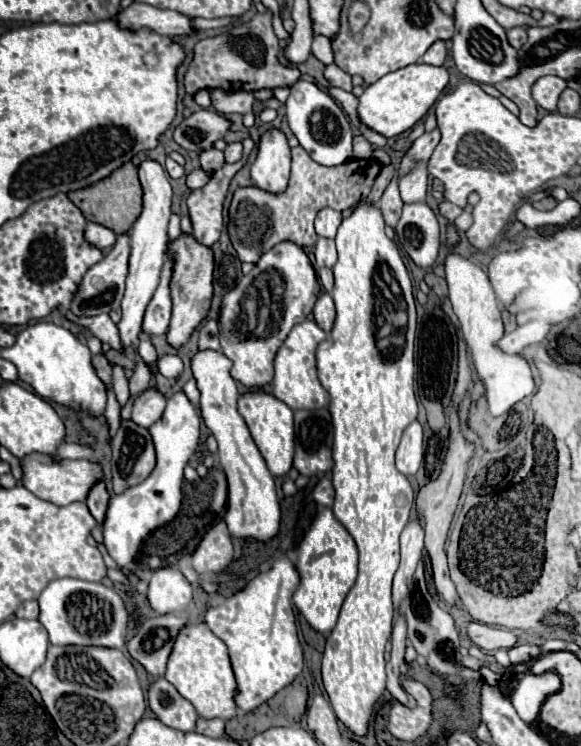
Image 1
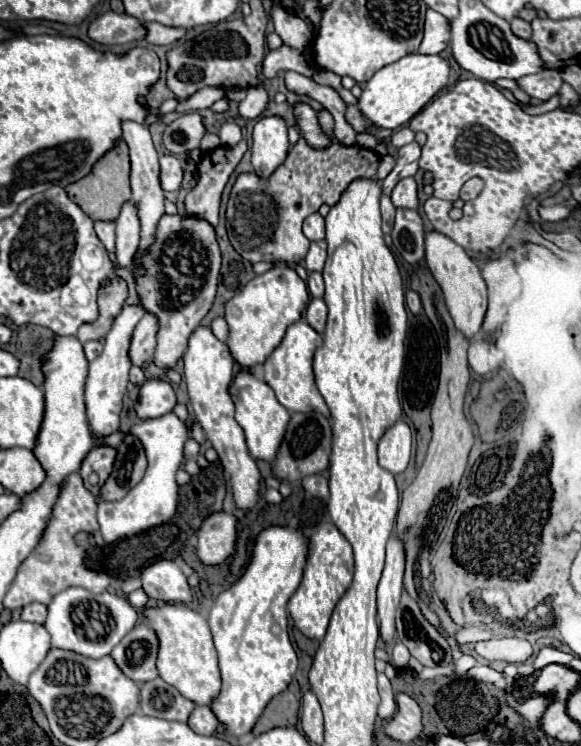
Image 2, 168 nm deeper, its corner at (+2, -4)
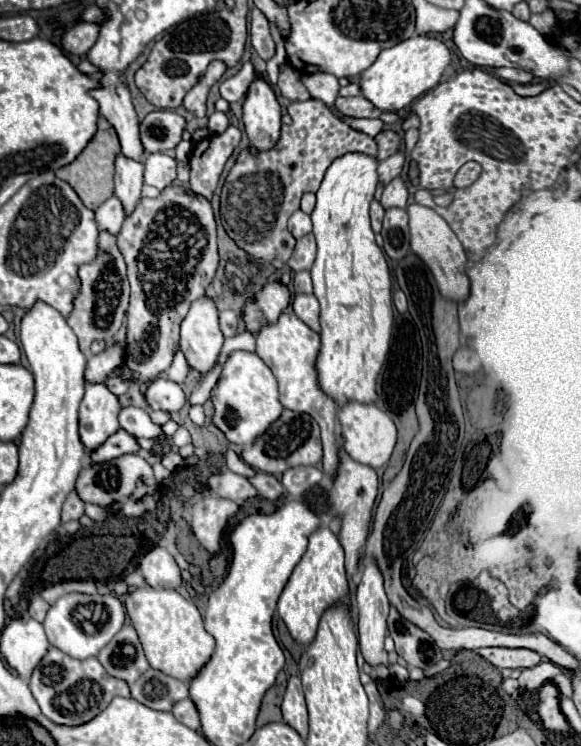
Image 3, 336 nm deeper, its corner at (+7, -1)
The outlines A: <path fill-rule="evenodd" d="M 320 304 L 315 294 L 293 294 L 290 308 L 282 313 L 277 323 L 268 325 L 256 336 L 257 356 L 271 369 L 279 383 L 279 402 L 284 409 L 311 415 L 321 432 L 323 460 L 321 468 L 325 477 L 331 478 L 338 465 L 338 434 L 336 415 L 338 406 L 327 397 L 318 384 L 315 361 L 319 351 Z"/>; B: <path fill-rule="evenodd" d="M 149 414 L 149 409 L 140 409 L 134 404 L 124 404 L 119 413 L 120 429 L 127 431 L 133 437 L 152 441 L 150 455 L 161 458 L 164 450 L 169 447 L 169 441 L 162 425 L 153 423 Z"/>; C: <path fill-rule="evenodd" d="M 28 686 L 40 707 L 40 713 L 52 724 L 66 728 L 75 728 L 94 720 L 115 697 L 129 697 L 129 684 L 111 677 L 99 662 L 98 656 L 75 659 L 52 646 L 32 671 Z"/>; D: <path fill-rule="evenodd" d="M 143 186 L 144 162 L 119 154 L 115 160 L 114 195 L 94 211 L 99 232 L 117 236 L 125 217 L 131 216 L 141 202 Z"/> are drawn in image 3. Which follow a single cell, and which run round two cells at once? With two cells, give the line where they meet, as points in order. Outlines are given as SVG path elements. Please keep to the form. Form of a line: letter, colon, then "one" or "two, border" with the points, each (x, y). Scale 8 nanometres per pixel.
A: two, border (291, 307), (310, 328), (318, 333)
B: one
C: one
D: two, border (114, 193), (114, 196), (122, 206), (125, 216)

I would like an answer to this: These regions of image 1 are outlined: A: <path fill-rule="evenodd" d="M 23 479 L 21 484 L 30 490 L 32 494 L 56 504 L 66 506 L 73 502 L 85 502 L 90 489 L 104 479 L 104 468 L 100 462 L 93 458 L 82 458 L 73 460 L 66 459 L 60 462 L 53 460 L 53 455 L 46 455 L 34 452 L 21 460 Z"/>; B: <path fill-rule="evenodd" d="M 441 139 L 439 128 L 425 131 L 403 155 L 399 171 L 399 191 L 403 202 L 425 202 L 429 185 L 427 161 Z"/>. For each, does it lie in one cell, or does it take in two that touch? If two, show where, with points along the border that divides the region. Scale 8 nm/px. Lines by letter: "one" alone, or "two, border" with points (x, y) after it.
A: one
B: two, border (426, 162), (423, 160), (417, 161), (407, 172), (399, 177)

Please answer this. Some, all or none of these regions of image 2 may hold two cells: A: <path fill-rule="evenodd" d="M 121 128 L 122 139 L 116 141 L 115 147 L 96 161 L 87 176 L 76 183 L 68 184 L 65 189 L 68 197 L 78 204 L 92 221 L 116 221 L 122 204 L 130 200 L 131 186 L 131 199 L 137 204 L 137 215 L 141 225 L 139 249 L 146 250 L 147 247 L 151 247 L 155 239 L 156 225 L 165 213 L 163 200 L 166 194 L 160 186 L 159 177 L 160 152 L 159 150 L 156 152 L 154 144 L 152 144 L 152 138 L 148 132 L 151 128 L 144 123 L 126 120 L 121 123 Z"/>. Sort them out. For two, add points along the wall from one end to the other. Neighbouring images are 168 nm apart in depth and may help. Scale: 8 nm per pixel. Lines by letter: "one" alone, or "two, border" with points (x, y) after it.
A: two, border (123, 138), (128, 150), (130, 162), (129, 183), (131, 185)

